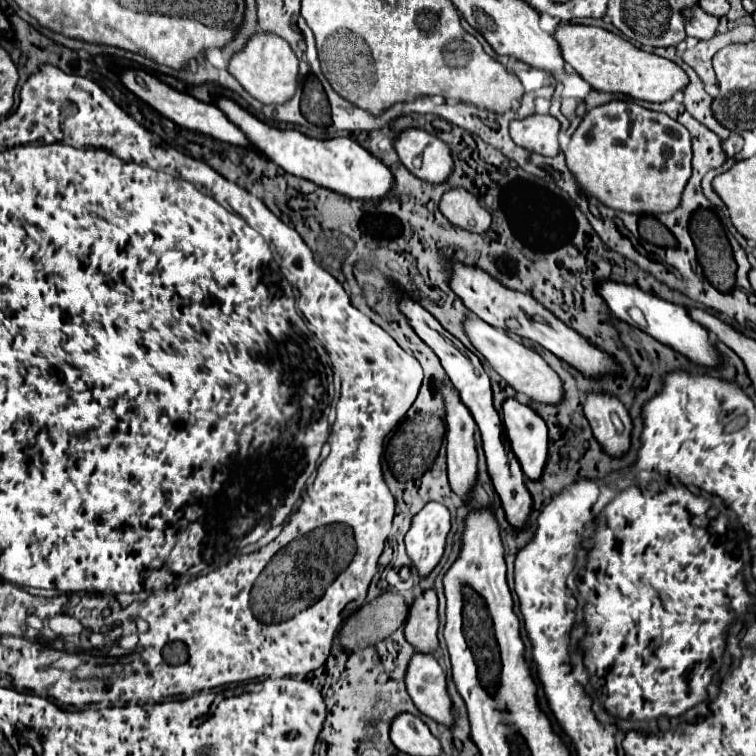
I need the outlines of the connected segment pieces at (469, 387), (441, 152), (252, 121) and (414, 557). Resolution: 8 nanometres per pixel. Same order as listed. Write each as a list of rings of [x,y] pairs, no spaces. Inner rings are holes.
[[[401,297],[401,311],[403,315],[409,319],[411,327],[415,329],[415,333],[435,351],[435,355],[439,357],[451,385],[459,391],[461,401],[467,405],[467,409],[471,411],[479,431],[481,431],[481,441],[483,441],[483,451],[485,451],[485,459],[487,459],[487,473],[491,477],[493,489],[501,499],[501,507],[505,511],[505,517],[509,521],[511,527],[515,529],[525,529],[527,521],[529,521],[529,513],[531,513],[531,493],[525,487],[525,477],[523,471],[511,451],[511,445],[507,443],[507,437],[503,437],[503,423],[499,413],[493,407],[493,393],[491,393],[491,385],[489,385],[489,377],[481,365],[481,361],[477,359],[475,353],[471,353],[459,339],[455,339],[447,329],[443,329],[439,325],[439,321],[433,319],[433,315],[429,311],[425,311],[419,303],[415,303],[409,297]]]
[[[407,129],[395,141],[401,163],[419,179],[439,185],[445,183],[453,171],[453,159],[447,143],[423,129]],[[421,157],[421,167],[413,165],[413,159]]]
[[[225,97],[217,99],[217,107],[223,109],[227,113],[227,117],[237,127],[243,129],[243,133],[247,135],[247,139],[253,143],[255,149],[263,151],[273,163],[277,163],[279,167],[283,167],[287,173],[291,173],[295,177],[309,179],[319,187],[331,189],[339,195],[345,195],[345,197],[357,199],[357,201],[385,199],[393,187],[393,173],[389,171],[389,167],[349,137],[319,141],[319,139],[305,137],[303,133],[299,133],[295,129],[275,129],[275,127],[265,125],[263,121],[259,121],[257,117],[253,117],[245,109],[241,109],[235,101],[225,99]]]
[[[427,503],[413,517],[411,529],[405,535],[405,547],[419,577],[427,577],[437,567],[445,551],[449,529],[449,509],[441,503]]]

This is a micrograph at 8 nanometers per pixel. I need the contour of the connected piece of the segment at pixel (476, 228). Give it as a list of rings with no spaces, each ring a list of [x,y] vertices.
[[[451,189],[439,203],[441,213],[457,227],[471,233],[485,233],[491,225],[491,215],[483,205],[465,189]]]

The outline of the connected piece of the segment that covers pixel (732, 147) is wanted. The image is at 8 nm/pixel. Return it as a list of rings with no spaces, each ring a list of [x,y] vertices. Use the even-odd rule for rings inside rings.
[[[731,135],[731,137],[727,137],[725,141],[723,141],[723,151],[725,151],[725,155],[727,157],[733,157],[737,151],[741,151],[741,147],[743,147],[743,137],[741,135]]]

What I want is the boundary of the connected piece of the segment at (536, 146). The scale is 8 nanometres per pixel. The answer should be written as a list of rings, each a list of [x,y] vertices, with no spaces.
[[[529,115],[521,121],[511,121],[511,139],[515,145],[545,155],[555,157],[559,153],[559,121],[551,115]]]

